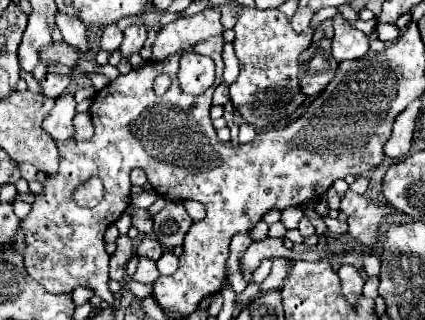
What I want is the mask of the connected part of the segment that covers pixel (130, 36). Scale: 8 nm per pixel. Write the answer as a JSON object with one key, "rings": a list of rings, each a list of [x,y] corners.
{"rings":[[[130,26],[124,30],[124,42],[120,46],[122,56],[128,58],[134,52],[140,52],[142,44],[146,42],[146,28],[144,26]]]}

